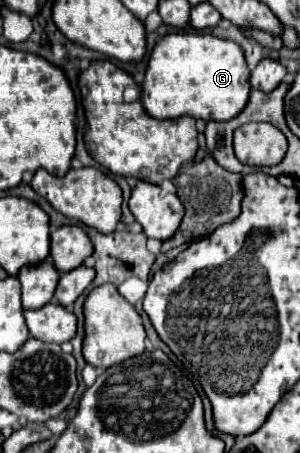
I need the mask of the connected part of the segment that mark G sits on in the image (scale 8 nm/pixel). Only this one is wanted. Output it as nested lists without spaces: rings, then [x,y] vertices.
[[[169,33],[155,43],[149,55],[141,101],[155,119],[189,115],[205,121],[229,121],[241,113],[249,99],[249,75],[243,49],[237,43],[215,35]]]

